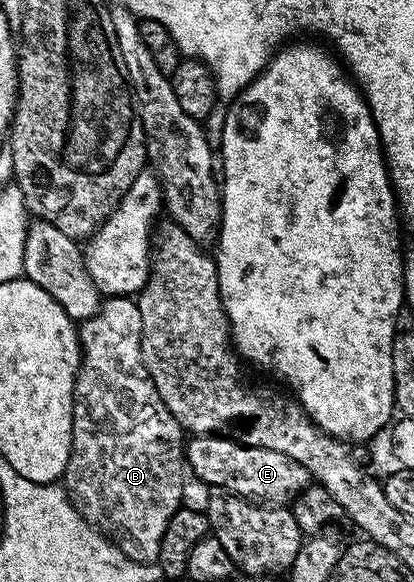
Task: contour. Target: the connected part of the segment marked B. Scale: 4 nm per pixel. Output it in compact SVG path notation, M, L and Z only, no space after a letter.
M106 297L95 316L80 323L81 366L73 385L73 451L63 485L73 507L126 556L136 562L156 563L169 521L183 506L187 442L143 364L142 328L132 297Z

